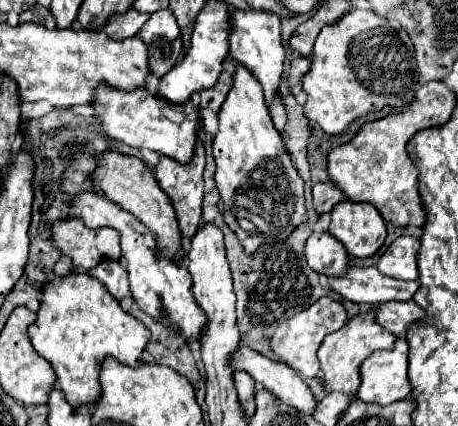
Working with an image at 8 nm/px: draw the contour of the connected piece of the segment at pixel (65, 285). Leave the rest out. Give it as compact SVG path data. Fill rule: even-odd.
M68 273L44 283L42 303L36 315L38 319L28 327L30 341L34 349L50 361L64 397L74 403L74 407L98 399L98 371L106 355L112 355L130 367L142 363L148 329L130 313L122 311L118 301L104 291L104 285L86 273Z

